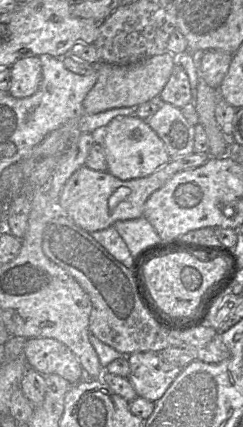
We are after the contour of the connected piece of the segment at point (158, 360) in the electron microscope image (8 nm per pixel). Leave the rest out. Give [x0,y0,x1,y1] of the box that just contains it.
[127,351,183,402]

